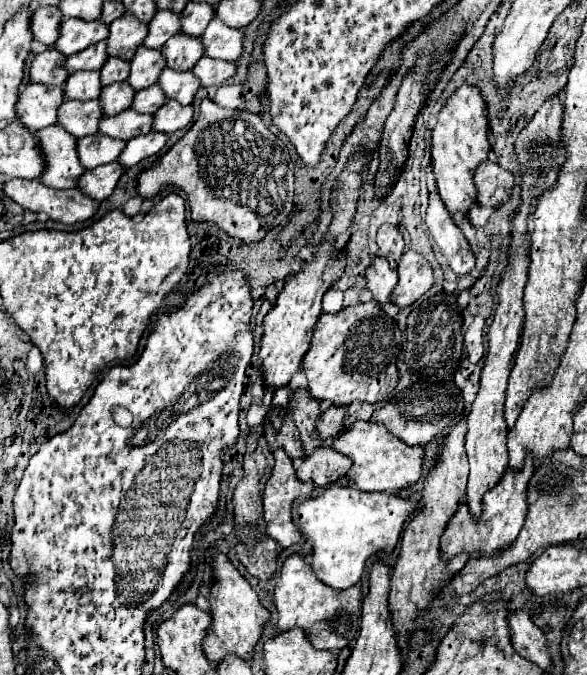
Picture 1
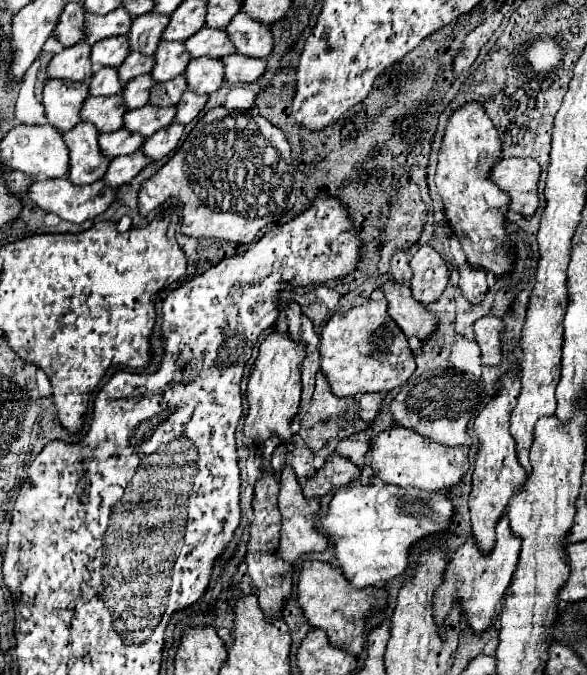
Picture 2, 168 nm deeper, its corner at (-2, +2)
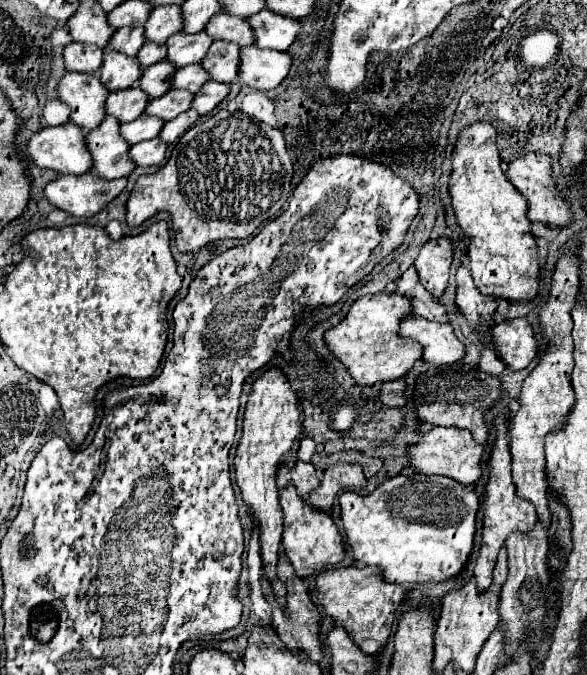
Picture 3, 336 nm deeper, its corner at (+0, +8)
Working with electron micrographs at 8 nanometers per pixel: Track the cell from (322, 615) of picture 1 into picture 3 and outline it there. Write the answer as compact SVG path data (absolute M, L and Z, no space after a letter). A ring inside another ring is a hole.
M350 566L350 568L336 568L322 572L316 578L318 588L318 600L326 608L328 616L332 616L346 632L352 636L352 640L362 648L362 652L374 656L384 650L388 636L392 632L392 622L396 618L396 612L400 610L400 604L408 596L408 588L390 584L382 578L382 570L376 566Z

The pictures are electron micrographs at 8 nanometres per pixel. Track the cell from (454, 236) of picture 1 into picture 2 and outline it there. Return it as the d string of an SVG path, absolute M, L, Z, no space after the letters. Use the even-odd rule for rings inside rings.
M448 234L448 240L450 240L450 252L454 256L454 264L458 266L458 274L460 274L460 290L472 304L478 304L482 294L488 288L486 286L486 274L478 266L468 264L466 254L462 252L460 242L454 238L454 234Z

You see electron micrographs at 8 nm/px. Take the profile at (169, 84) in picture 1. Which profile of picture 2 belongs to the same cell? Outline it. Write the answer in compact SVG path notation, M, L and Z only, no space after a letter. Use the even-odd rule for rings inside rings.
M196 58L196 60L190 60L184 76L186 76L188 88L194 90L196 94L216 92L222 86L222 82L224 82L222 62L218 58Z

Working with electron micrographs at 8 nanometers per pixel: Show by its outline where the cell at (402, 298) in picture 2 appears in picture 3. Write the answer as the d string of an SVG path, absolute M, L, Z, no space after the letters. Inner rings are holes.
M420 316L402 320L400 334L410 336L424 348L424 360L430 364L454 364L466 356L464 344L454 336L450 324L430 322Z

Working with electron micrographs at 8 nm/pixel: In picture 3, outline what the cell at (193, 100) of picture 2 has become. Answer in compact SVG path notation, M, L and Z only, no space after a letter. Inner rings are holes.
M206 82L202 86L202 90L194 96L194 104L192 108L198 110L200 114L208 114L212 112L226 96L230 94L230 84L222 84L222 82Z

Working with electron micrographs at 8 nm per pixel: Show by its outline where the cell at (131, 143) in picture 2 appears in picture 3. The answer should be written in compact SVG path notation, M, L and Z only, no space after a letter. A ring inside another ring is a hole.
M142 114L138 120L128 122L128 124L122 124L120 130L122 130L122 136L126 138L128 144L138 144L142 140L156 138L160 134L162 126L164 126L164 120L162 118Z

